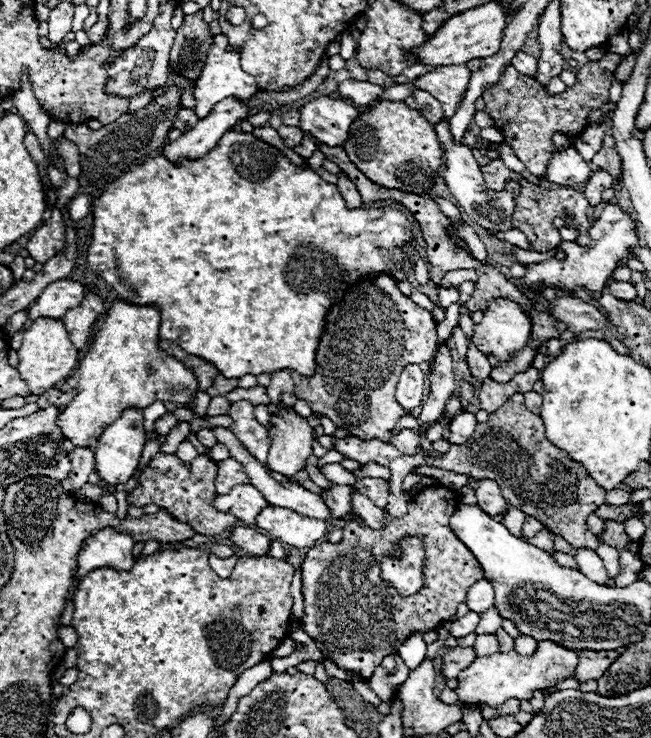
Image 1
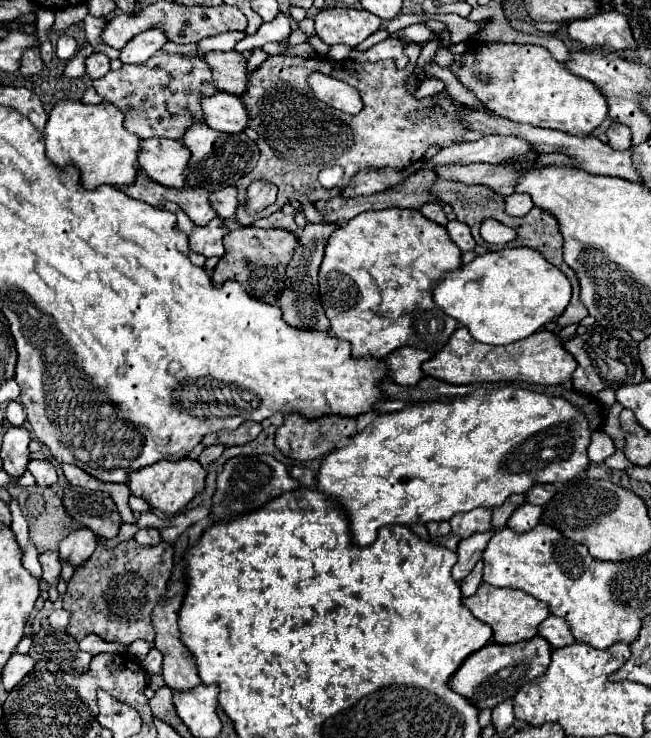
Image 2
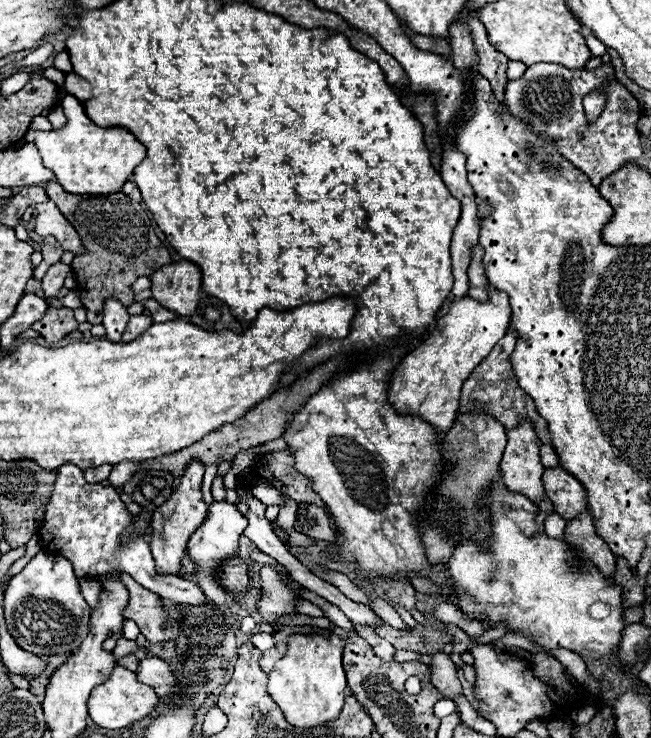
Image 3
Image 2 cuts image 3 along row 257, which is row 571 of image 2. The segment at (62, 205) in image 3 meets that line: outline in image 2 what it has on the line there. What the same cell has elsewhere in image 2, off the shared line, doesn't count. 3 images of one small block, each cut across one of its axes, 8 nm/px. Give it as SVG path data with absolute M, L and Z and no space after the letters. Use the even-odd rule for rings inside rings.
M98 538L98 546L92 558L76 568L64 594L64 608L72 614L66 632L80 642L88 634L98 634L108 642L132 644L136 640L154 642L152 610L164 598L166 582L172 572L174 548L168 542L158 546L140 546L136 540L106 548L104 540Z

